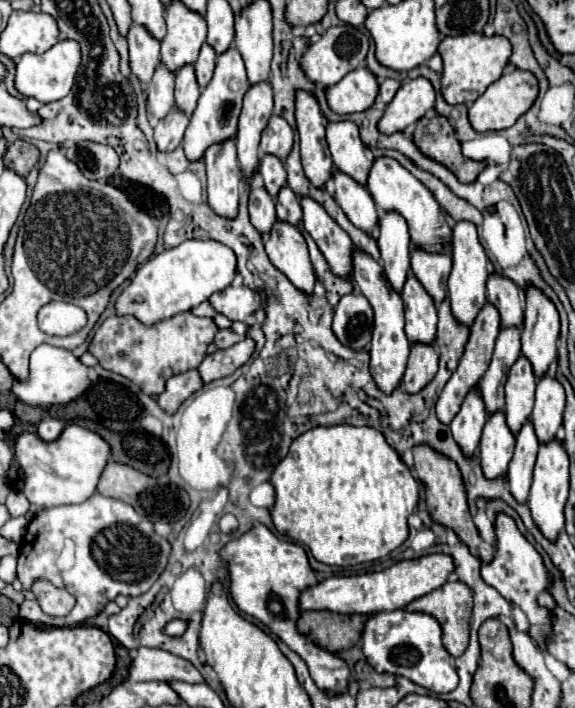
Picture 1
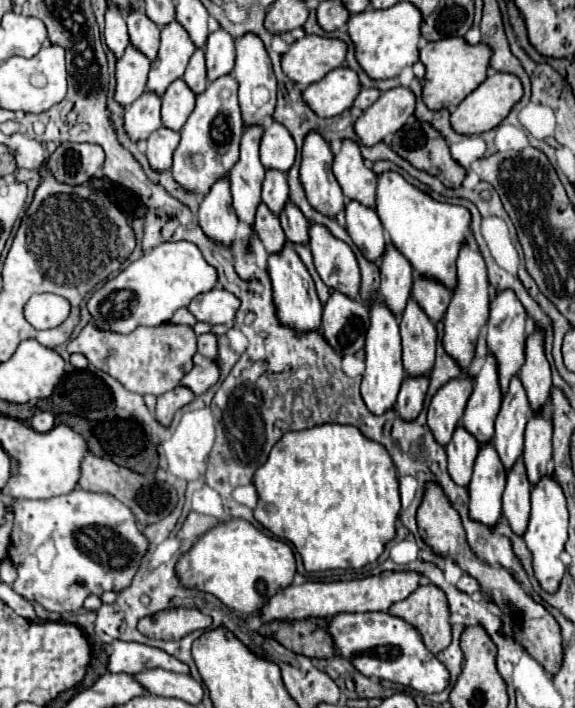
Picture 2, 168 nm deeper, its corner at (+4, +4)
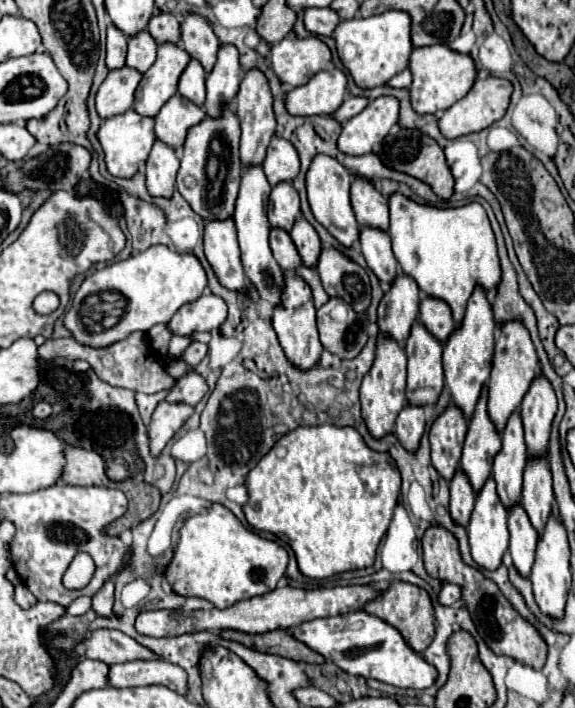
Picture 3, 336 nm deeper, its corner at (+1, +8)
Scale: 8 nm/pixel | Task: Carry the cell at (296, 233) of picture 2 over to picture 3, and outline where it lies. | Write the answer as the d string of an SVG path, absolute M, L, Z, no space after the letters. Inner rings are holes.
M303 216L295 222L295 228L289 232L297 250L299 250L299 256L303 260L303 264L307 268L315 268L317 266L317 258L321 254L321 240L317 236L317 232L313 230L311 224L307 224L307 220L303 220Z

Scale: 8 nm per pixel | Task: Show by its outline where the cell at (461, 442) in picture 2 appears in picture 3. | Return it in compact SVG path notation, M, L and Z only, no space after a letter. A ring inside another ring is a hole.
M457 472L455 480L451 480L451 504L449 504L451 520L467 528L473 506L475 506L475 492L471 492L471 484L467 484L467 476L463 476L463 472Z

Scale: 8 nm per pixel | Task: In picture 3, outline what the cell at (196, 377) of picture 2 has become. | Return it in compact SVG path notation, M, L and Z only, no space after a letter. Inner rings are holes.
M187 372L185 376L181 376L177 380L177 384L169 390L167 394L167 402L181 402L181 404L189 404L195 406L207 392L207 384L205 380L197 374L197 372Z

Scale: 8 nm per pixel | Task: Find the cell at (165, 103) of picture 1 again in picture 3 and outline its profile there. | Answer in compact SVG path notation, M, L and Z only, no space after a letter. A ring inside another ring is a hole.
M125 112L125 114L119 114L119 116L113 116L111 120L105 120L97 132L97 140L105 152L105 166L107 166L107 172L115 178L133 178L143 162L147 160L151 148L153 148L153 142L155 142L155 132L153 132L153 124L155 120L153 118L147 118L147 116L139 116L137 112Z

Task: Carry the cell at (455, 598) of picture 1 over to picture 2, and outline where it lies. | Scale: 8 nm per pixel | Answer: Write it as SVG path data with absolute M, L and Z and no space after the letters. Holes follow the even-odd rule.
M430 582L422 584L406 600L392 604L388 612L420 628L424 644L428 644L428 650L432 650L434 654L450 646L452 642L450 608L442 588Z

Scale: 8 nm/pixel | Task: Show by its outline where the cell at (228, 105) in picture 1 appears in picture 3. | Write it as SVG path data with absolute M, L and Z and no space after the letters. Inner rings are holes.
M225 110L221 118L205 118L187 134L177 174L177 190L195 214L199 214L205 222L213 222L233 218L239 184L239 120L231 110ZM185 178L193 178L193 186L187 186Z

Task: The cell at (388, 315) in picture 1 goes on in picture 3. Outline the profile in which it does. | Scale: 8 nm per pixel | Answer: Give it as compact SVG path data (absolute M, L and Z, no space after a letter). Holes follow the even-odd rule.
M379 336L375 364L365 374L363 384L361 384L361 416L369 428L369 434L377 440L393 432L397 414L407 404L407 400L405 400L405 376L407 376L405 366L407 366L407 356L403 352L403 346L395 344L395 340L383 340L383 336Z

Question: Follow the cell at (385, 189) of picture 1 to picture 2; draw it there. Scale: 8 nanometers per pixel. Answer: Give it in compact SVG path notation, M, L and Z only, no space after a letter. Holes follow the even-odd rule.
M386 170L378 174L376 212L392 244L410 260L416 274L440 280L448 288L456 284L458 248L470 232L470 212L464 206L438 202L406 182L398 172Z

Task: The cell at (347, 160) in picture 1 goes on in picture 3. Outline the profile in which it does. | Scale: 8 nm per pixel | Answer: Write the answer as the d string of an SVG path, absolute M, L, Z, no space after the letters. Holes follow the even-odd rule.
M355 178L351 184L351 204L361 228L379 228L385 232L389 230L387 198L379 194L373 184Z

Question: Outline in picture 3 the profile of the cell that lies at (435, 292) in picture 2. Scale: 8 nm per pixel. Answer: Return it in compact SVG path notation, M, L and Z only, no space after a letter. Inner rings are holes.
M423 296L423 300L421 300L419 322L439 342L445 342L451 336L451 332L455 330L451 308L443 300L435 300L435 298L429 298L429 296Z

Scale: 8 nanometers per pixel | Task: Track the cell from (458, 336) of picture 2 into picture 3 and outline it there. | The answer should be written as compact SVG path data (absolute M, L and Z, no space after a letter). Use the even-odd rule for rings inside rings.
M477 288L469 298L461 328L455 330L443 346L445 386L451 392L453 406L457 406L463 412L465 420L471 420L481 390L489 380L491 366L493 366L493 346L495 346L495 320L493 320L491 304L487 300L487 294L481 288Z

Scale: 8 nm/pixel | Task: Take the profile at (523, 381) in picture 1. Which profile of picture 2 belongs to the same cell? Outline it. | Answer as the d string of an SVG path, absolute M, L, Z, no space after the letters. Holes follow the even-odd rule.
M516 374L510 380L510 388L502 398L502 408L496 418L494 434L494 444L506 470L510 470L510 466L520 458L524 450L524 428L530 414L532 408L528 404L520 376Z

